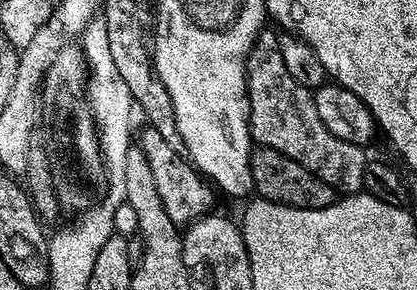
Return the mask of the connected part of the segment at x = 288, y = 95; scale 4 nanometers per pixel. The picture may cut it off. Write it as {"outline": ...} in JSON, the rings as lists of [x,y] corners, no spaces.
{"outline":[[[264,30],[255,39],[247,55],[247,101],[251,111],[251,139],[256,145],[272,148],[293,162],[301,162],[305,170],[317,174],[340,193],[364,191],[363,179],[367,169],[368,153],[357,144],[350,144],[333,134],[317,114],[312,89],[301,86],[285,70],[285,61],[279,49],[280,33]]]}

